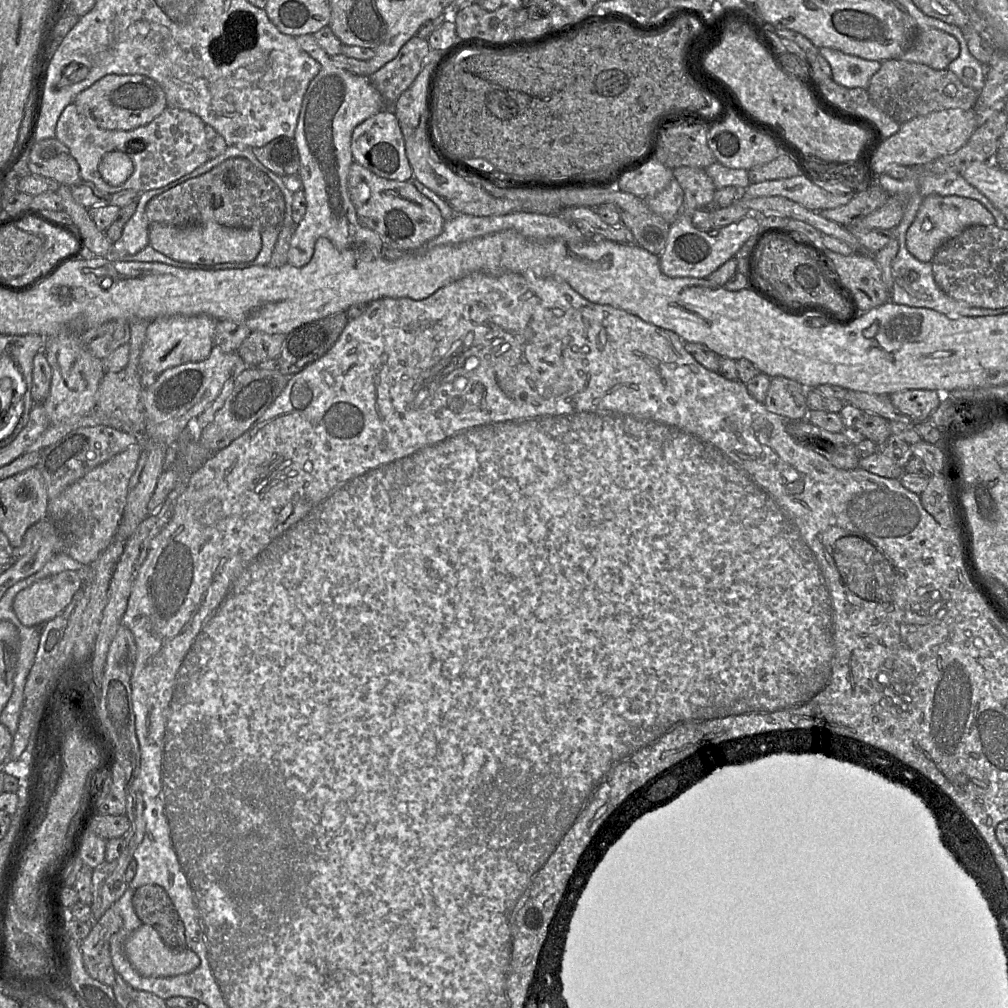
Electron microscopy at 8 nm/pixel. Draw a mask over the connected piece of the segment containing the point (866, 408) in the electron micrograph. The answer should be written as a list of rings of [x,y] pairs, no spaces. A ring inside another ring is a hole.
[[[848,390],[844,401],[854,405],[863,412],[877,414],[889,421],[913,424],[913,420],[909,416],[894,407],[889,395]]]

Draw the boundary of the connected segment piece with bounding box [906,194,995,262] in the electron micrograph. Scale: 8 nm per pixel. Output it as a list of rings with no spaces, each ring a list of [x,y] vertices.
[[[931,194],[922,199],[917,215],[906,234],[908,251],[921,262],[931,262],[938,248],[971,226],[994,226],[992,214],[977,200],[957,195]]]

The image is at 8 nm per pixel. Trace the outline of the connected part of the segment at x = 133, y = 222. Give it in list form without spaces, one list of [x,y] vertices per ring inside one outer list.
[[[193,172],[158,189],[144,191],[138,194],[137,208],[133,216],[124,226],[122,232],[122,243],[128,254],[134,255],[149,244],[149,222],[146,217],[146,206],[148,202],[157,195],[185,182]]]

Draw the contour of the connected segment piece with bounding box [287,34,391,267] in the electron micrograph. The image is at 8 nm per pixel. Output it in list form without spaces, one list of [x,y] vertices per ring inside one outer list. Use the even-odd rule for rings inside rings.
[[[312,34],[295,37],[298,45],[320,65],[318,74],[311,80],[304,94],[297,127],[293,136],[300,155],[299,178],[306,198],[306,213],[297,224],[288,250],[287,263],[294,267],[307,265],[313,257],[316,241],[327,238],[339,250],[354,249],[358,256],[364,256],[366,250],[379,257],[384,243],[373,230],[359,223],[356,209],[349,196],[348,174],[354,158],[351,152],[351,137],[353,130],[360,123],[378,112],[391,109],[369,77],[355,75],[336,66],[331,57],[318,45]]]

